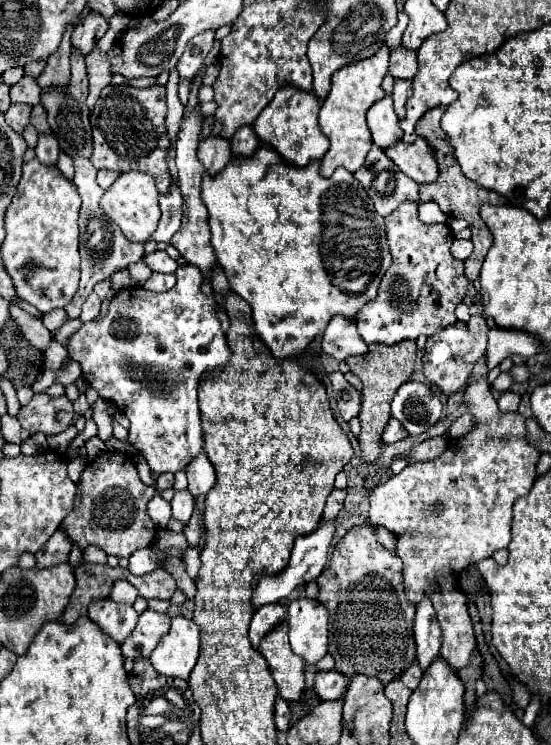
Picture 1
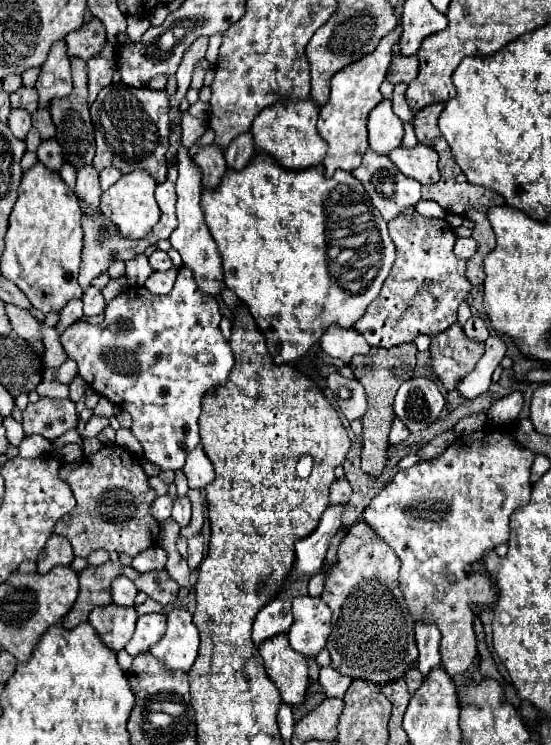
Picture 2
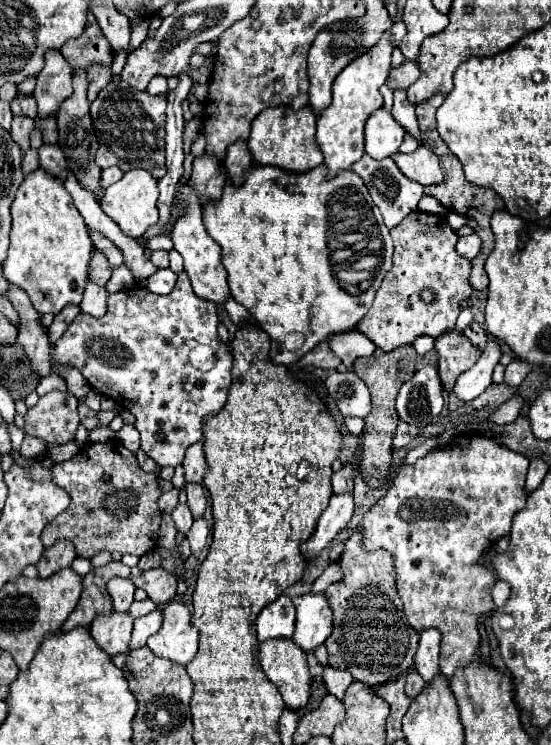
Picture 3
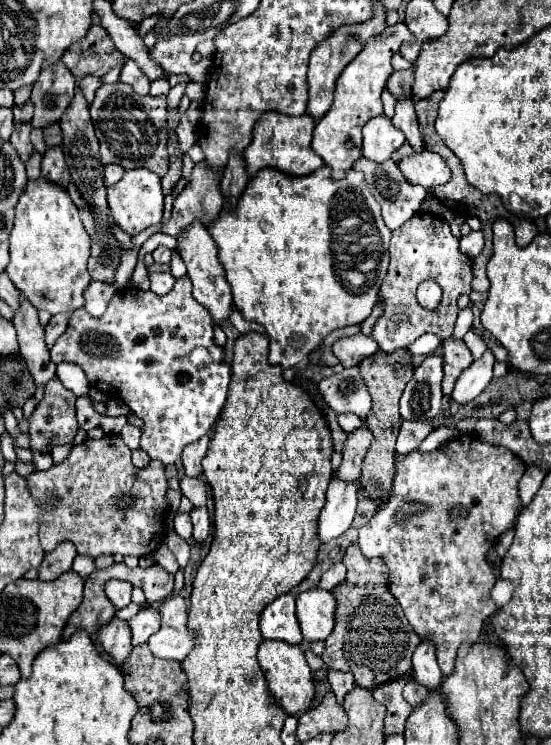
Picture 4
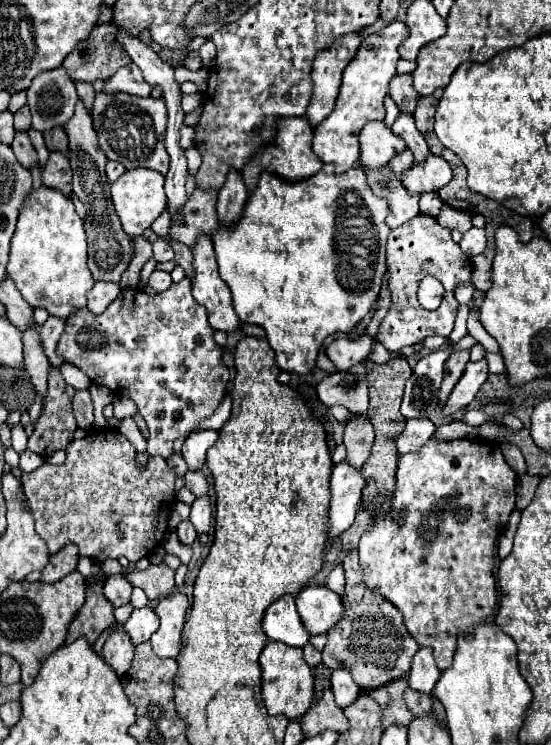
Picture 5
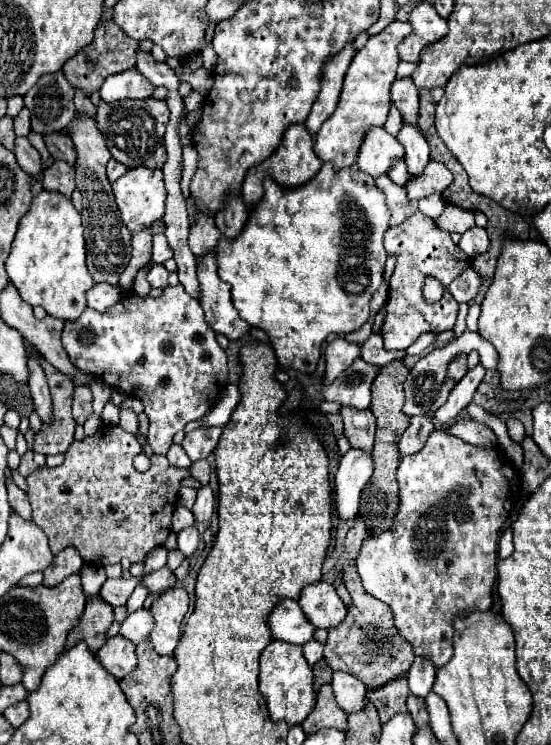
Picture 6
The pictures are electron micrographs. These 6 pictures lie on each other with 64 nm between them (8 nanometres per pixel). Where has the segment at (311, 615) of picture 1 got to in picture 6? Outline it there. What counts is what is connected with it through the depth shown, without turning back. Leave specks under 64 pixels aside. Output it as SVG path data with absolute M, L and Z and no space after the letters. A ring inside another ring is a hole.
M316 582L302 590L298 604L308 618L308 622L320 630L320 628L332 628L340 624L346 616L346 606L336 594L334 586L328 582Z

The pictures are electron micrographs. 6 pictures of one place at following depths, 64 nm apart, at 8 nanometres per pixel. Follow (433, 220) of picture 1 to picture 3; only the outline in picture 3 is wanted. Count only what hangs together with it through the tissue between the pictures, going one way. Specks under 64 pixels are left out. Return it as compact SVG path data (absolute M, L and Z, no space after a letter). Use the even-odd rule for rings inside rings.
M424 196L418 204L418 210L424 212L424 214L436 214L436 216L444 216L446 214L446 208L432 196Z

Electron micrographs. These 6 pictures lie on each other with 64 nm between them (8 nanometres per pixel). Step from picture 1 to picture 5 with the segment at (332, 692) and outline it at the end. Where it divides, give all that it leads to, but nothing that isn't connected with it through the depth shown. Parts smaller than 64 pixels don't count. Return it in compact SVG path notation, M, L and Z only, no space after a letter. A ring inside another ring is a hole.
M334 670L332 672L332 692L336 698L336 704L340 708L346 708L356 700L356 696L362 692L360 686L352 680L350 672L346 670Z

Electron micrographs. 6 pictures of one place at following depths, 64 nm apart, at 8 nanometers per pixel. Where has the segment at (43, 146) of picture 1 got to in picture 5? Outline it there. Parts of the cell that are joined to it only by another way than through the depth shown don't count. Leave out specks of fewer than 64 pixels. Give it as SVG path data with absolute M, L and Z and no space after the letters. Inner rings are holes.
M50 152L50 158L42 168L42 182L48 188L64 192L66 196L72 194L72 172L68 158L62 152Z

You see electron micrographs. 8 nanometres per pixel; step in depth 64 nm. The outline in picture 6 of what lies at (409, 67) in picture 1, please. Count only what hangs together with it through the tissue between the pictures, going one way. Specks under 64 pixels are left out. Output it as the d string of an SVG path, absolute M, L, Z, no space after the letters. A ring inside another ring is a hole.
M396 78L390 88L390 94L392 94L392 102L396 104L396 108L402 114L402 120L416 124L418 88L414 86L414 82L410 78Z

